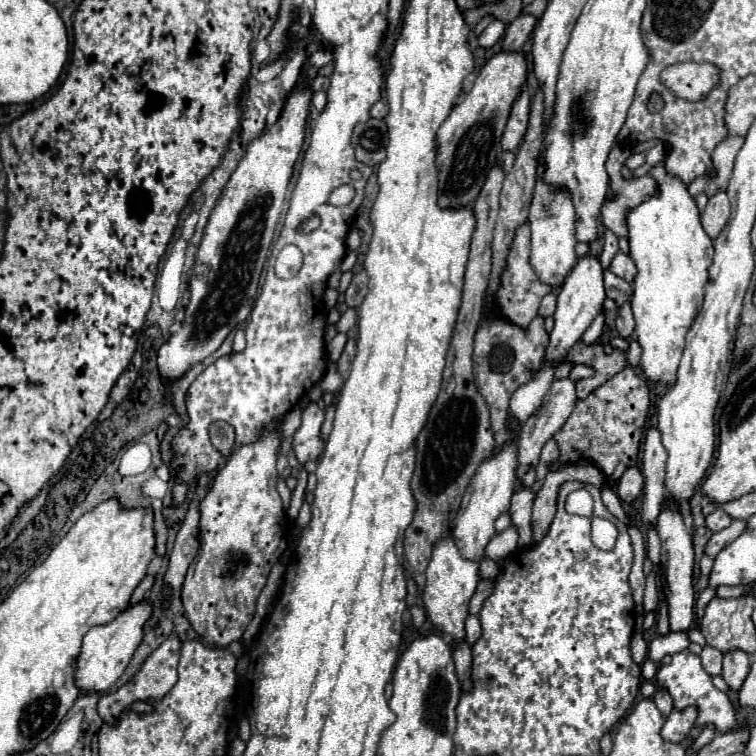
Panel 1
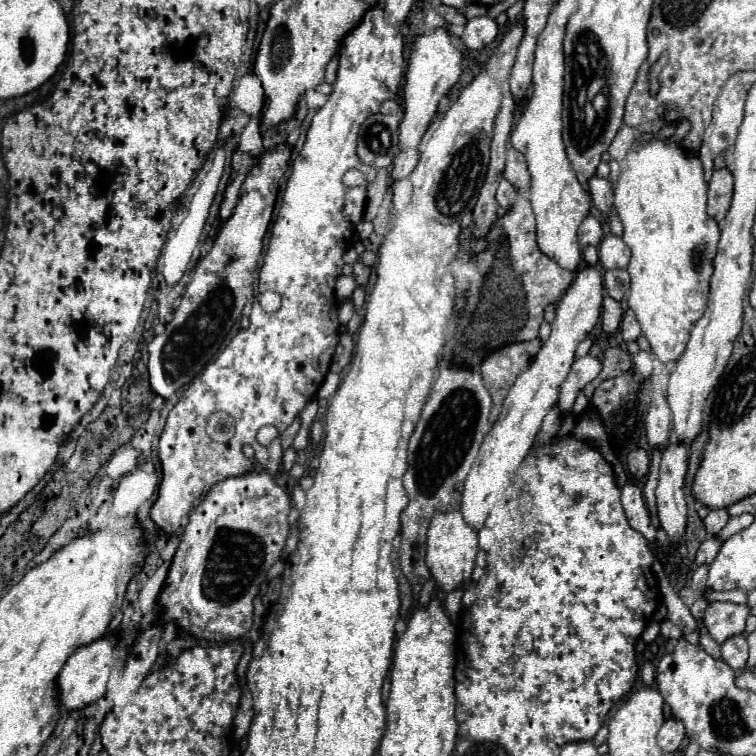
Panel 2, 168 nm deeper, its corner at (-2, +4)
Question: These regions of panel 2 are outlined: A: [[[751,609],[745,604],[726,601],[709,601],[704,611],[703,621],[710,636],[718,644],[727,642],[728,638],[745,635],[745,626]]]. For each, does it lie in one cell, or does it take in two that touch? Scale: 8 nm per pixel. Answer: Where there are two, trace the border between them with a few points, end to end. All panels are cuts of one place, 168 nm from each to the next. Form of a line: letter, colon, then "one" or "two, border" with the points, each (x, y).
A: one

